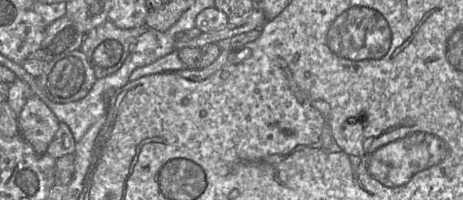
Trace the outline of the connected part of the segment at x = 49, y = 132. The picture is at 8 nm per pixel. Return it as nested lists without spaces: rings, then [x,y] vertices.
[[[37,95],[27,100],[18,116],[19,134],[40,155],[47,153],[59,124],[51,109]]]

